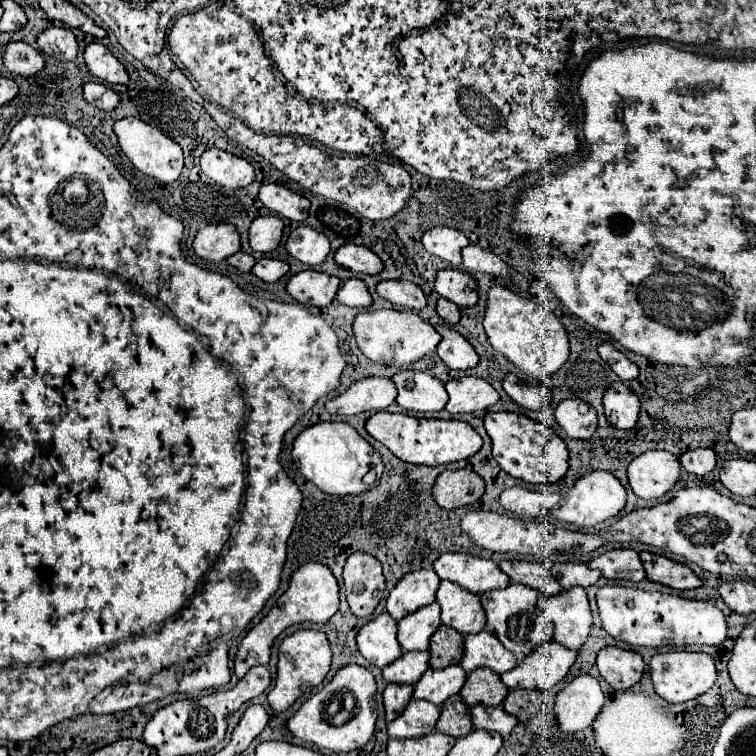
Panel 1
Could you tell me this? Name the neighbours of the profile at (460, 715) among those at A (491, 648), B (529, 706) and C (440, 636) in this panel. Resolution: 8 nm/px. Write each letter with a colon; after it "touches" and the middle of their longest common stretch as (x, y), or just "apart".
A: apart
B: apart
C: apart

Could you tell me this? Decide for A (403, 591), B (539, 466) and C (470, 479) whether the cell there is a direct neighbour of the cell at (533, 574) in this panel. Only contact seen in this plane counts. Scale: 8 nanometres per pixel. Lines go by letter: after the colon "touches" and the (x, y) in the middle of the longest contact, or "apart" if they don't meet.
A: apart
B: apart
C: apart

